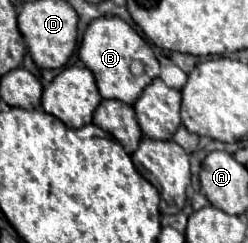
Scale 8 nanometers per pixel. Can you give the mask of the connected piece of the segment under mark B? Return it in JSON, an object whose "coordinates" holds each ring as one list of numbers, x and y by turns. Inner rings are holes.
{"coordinates":[[105,17,105,19,95,19,81,41,79,47,79,57,91,69,91,73,97,79,97,87,103,99,117,99,123,103,133,105,143,89,159,77,159,61,149,43,143,41,143,37,127,25,123,19,117,17],[131,61,141,61,145,65,145,71,141,75,131,73]]}

